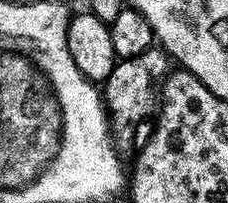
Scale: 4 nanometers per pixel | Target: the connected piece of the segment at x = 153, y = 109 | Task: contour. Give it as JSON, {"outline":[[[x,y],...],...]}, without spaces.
{"outline":[[[152,47],[135,57],[121,58],[115,64],[114,70],[106,76],[100,92],[110,118],[112,136],[119,150],[125,151],[130,148],[133,150],[134,136],[137,135],[138,128],[157,114],[160,104],[160,82],[167,76],[171,68],[169,65],[172,65],[172,61],[165,49]]]}

